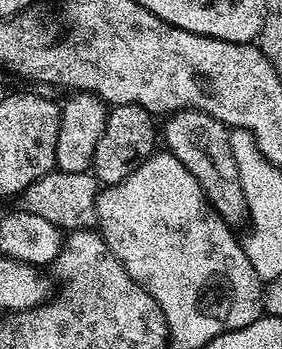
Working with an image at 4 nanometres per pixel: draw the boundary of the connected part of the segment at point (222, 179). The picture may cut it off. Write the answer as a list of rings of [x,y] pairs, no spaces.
[[[195,109],[173,111],[163,123],[163,146],[171,155],[178,157],[178,161],[182,161],[182,165],[186,165],[190,173],[194,173],[198,185],[208,196],[208,202],[220,214],[222,221],[233,229],[239,229],[240,226],[243,228],[248,221],[248,206],[244,200],[244,191],[240,188],[240,174],[229,128],[205,111]]]

